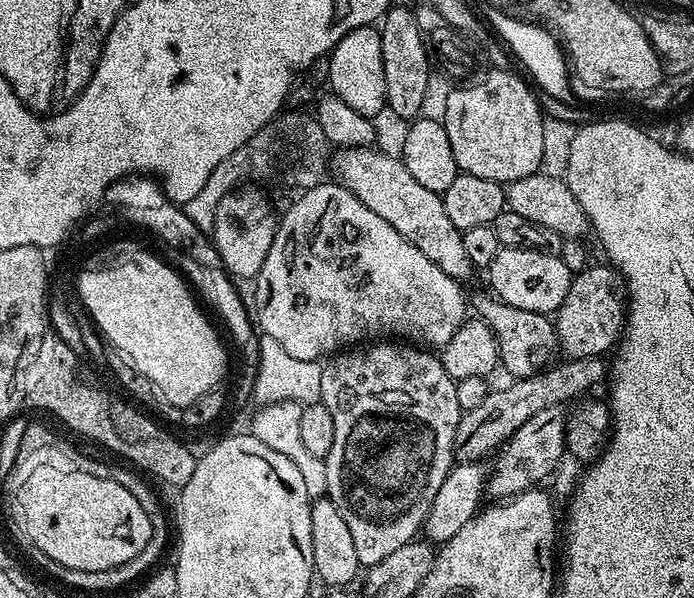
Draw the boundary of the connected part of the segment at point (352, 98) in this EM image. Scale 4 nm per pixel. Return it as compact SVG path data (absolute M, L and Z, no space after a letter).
M375 27L355 28L346 34L333 46L330 55L330 74L327 87L331 95L346 102L358 114L369 118L376 118L381 111L385 111L386 98L386 70L382 70L382 42L379 31Z

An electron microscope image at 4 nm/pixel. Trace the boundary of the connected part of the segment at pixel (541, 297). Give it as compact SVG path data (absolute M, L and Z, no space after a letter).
M500 248L498 254L494 254L494 262L490 262L490 266L486 269L488 276L488 284L493 293L499 299L504 300L510 306L518 306L518 310L534 310L545 314L555 313L563 304L567 291L570 290L573 273L566 266L566 262L562 262L559 256L551 256L545 252L538 250L522 250L521 248Z

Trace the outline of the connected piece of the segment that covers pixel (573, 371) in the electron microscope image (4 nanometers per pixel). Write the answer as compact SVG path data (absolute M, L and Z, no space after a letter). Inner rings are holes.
M603 355L565 359L561 368L549 367L537 376L528 376L525 380L513 379L505 388L489 391L488 397L474 410L463 413L458 422L454 438L455 459L460 462L481 461L487 452L499 449L504 441L516 433L518 426L526 422L538 410L546 410L563 405L563 400L572 400L583 392L591 390L595 384L605 383L610 368ZM605 361L605 364L604 364Z

